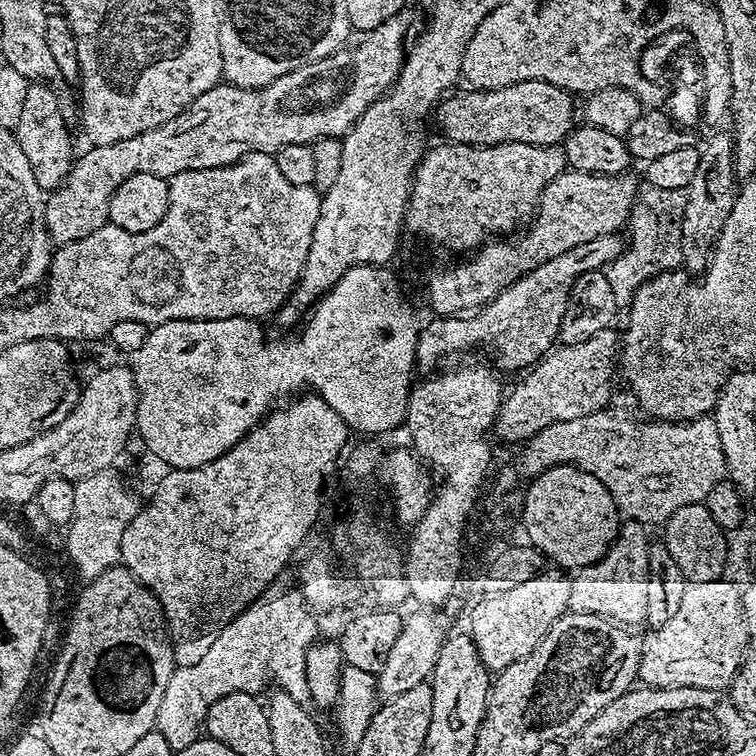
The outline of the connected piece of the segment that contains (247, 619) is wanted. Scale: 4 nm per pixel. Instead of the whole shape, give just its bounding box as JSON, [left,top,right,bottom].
[154,578,317,754]

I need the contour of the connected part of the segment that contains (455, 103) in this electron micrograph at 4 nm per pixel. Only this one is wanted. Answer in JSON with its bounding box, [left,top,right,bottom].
[434,80,574,144]

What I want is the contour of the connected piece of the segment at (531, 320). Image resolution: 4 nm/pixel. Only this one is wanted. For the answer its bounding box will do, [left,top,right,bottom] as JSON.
[415,234,625,373]

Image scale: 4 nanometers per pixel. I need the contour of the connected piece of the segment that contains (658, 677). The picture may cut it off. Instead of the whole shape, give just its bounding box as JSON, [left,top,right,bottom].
[638,578,748,692]

